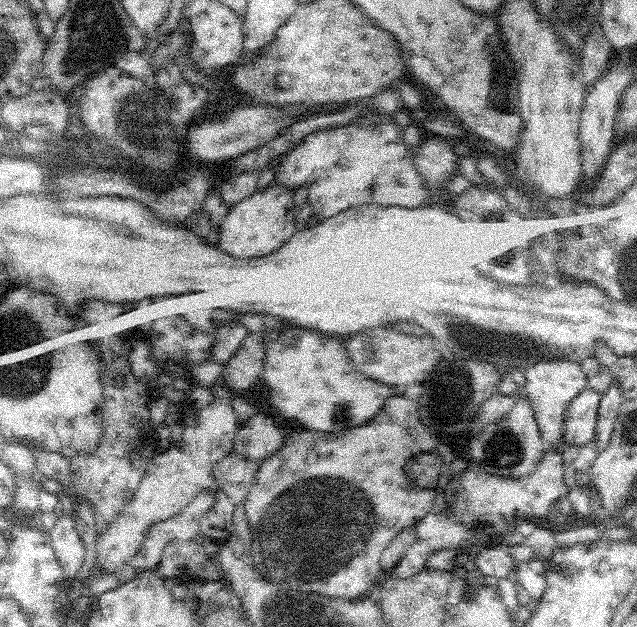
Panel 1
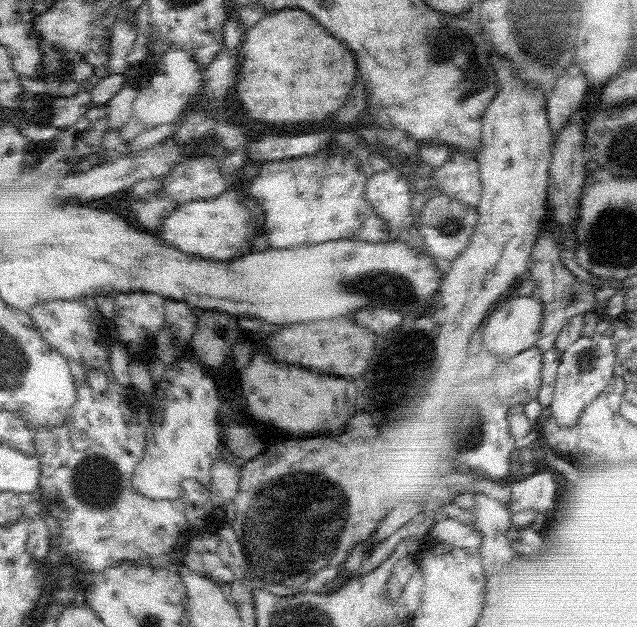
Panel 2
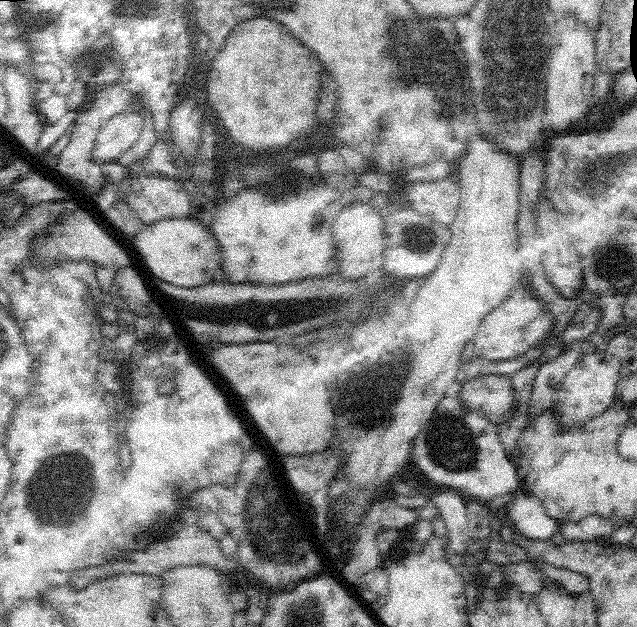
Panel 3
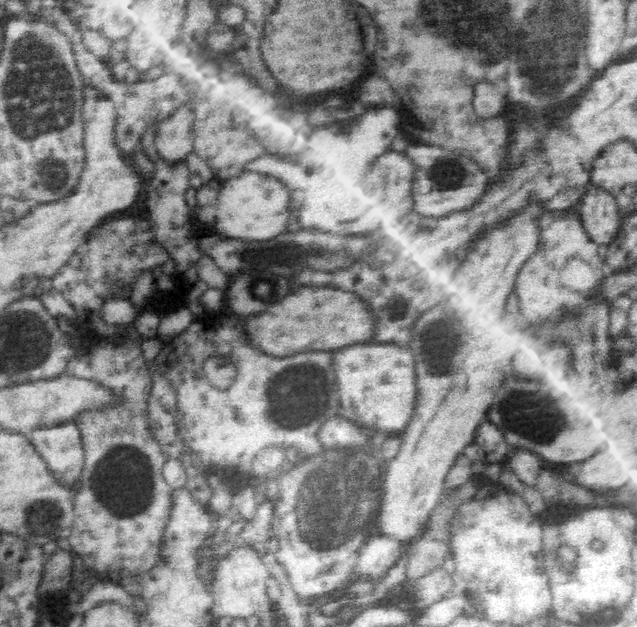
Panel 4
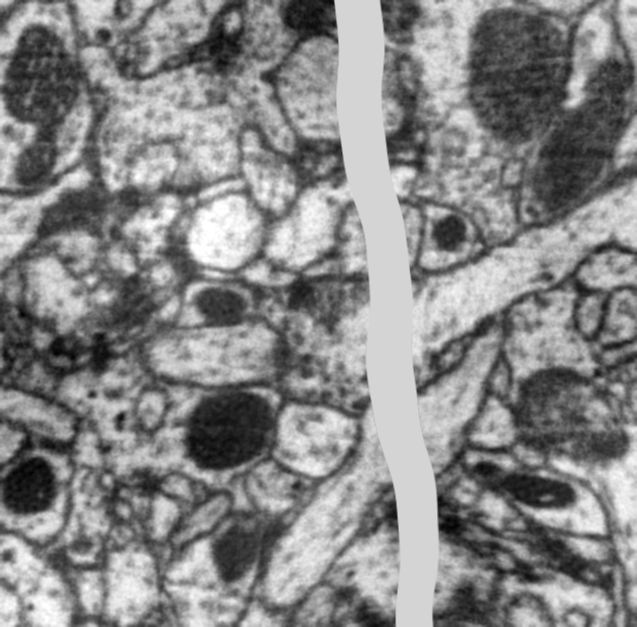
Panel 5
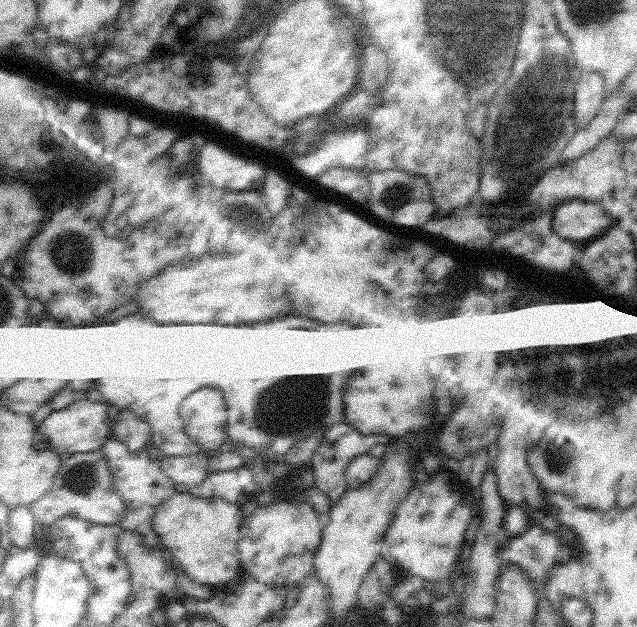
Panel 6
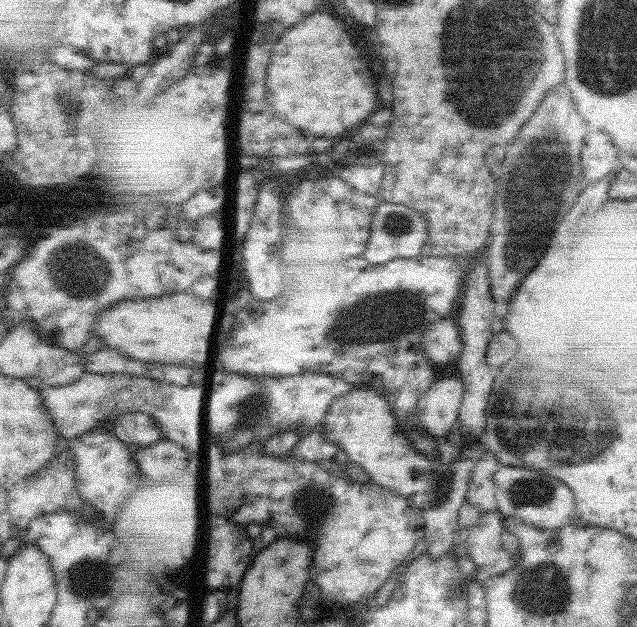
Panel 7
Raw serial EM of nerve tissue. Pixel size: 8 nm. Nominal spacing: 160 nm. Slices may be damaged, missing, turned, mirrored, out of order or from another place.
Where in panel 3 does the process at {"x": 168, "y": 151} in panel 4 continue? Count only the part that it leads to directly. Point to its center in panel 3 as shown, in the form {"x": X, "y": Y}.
{"x": 120, "y": 133}

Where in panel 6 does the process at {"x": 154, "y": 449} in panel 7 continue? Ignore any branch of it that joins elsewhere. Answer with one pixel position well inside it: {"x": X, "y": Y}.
{"x": 187, "y": 470}

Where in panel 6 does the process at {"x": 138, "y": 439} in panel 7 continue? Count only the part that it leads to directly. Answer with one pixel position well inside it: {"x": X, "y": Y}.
{"x": 128, "y": 429}

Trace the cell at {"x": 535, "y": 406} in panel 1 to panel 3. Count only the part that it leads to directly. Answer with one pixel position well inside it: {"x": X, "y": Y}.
{"x": 518, "y": 325}

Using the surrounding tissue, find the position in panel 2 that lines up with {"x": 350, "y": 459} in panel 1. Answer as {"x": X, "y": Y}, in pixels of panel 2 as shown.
{"x": 318, "y": 454}

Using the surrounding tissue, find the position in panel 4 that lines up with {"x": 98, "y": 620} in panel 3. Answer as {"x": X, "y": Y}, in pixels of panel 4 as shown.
{"x": 170, "y": 620}

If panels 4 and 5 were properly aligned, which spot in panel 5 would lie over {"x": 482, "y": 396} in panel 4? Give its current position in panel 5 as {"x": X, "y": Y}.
{"x": 450, "y": 457}

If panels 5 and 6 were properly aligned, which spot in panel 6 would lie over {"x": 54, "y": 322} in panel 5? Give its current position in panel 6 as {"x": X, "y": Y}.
{"x": 89, "y": 284}

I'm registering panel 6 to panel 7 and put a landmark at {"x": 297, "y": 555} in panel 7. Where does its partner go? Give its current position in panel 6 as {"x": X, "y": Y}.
{"x": 358, "y": 532}

